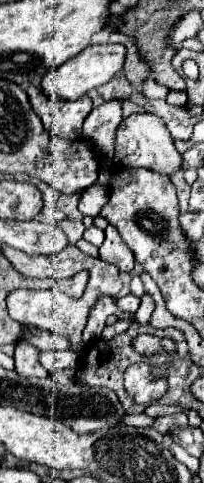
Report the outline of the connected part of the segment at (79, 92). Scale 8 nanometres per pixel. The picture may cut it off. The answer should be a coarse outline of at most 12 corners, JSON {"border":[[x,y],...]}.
{"border":[[91,45],[51,71],[47,97],[75,101],[111,81],[123,45]]}

